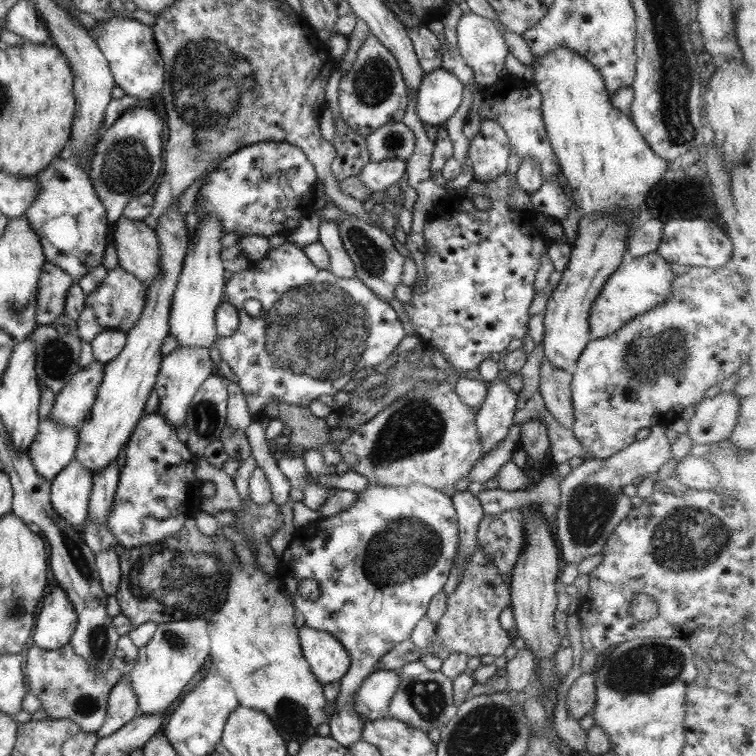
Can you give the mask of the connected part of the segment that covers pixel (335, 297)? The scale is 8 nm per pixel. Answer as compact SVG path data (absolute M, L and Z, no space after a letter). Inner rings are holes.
M286 241L267 250L261 260L250 261L245 270L232 273L224 282L223 294L223 302L232 304L237 311L238 325L233 334L218 336L212 346L218 350L229 370L236 374L237 385L252 418L265 418L262 411L269 400L306 408L319 396L339 393L345 377L381 364L406 336L387 301L375 296L355 277L339 278L330 270L313 266L293 242Z

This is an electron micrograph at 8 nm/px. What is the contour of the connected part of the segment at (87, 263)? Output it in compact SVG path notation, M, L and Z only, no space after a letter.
M53 159L47 168L33 176L33 180L39 183L40 189L23 217L33 234L37 235L45 260L76 282L101 265L105 235L109 229L106 210L97 198L88 175L72 159Z

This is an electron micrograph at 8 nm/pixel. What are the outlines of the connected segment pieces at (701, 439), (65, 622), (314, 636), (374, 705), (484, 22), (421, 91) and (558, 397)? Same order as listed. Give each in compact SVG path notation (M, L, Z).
M738 383L730 393L719 393L713 398L705 398L695 406L693 417L687 422L687 437L692 444L711 445L729 439L736 424L739 410L739 399L742 397L743 386Z
M57 586L42 598L42 602L31 636L32 644L41 650L61 648L75 630L77 615L66 594Z
M302 625L298 629L301 654L319 684L338 681L349 666L346 650L327 632Z
M381 669L364 678L352 698L355 712L361 716L361 720L373 721L387 717L387 709L398 684L397 670Z
M462 13L456 25L457 52L472 70L474 82L481 87L490 86L496 80L508 53L503 37L495 27L491 21L472 13Z
M447 70L425 73L416 88L414 111L424 126L441 125L461 102L463 85Z
M547 360L540 363L539 395L545 403L547 412L561 424L563 428L573 428L573 407L571 407L571 374L553 368Z

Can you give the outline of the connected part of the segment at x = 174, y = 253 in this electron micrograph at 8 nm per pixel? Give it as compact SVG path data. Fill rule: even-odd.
M174 200L158 218L154 231L160 250L158 274L152 279L152 285L148 287L140 319L126 332L123 349L115 359L104 365L94 405L77 428L78 441L74 450L74 459L79 466L90 470L91 474L97 474L119 456L123 444L126 444L133 428L144 414L145 402L151 394L163 358L160 344L168 335L170 298L189 244L183 219L177 211L177 200Z

